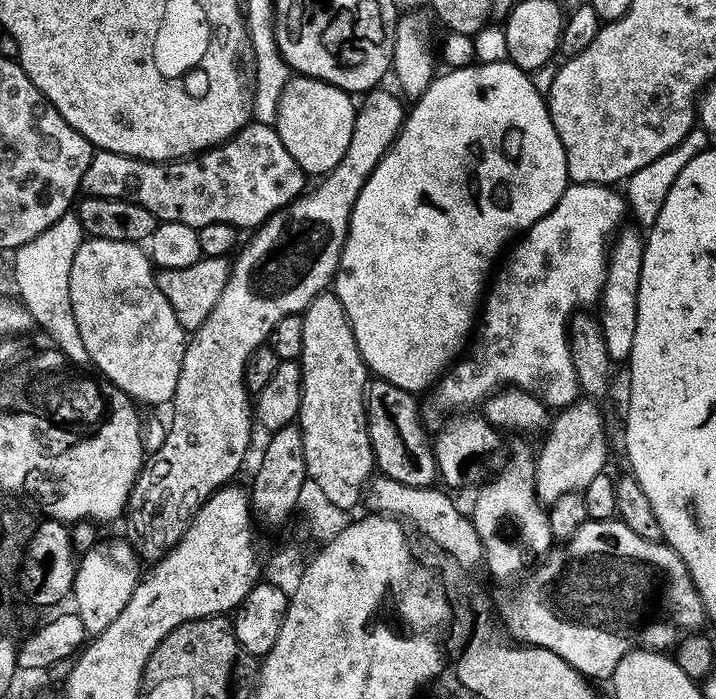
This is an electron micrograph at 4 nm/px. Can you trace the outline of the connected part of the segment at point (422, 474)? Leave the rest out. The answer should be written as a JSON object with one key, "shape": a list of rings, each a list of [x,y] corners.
{"shape":[[[379,378],[369,379],[364,394],[370,446],[376,459],[376,468],[394,482],[426,488],[437,479],[438,471],[430,436],[424,433],[426,425],[422,419],[422,408],[418,400],[416,404],[416,400],[413,393]]]}

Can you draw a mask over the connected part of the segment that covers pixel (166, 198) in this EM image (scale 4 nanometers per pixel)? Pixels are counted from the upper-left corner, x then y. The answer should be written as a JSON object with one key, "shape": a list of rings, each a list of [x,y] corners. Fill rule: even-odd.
{"shape":[[[249,122],[223,144],[183,160],[139,160],[126,154],[93,151],[80,187],[90,196],[138,202],[160,222],[185,223],[197,230],[212,223],[255,230],[305,191],[304,180],[302,166],[290,158],[290,150],[282,146],[275,127]]]}

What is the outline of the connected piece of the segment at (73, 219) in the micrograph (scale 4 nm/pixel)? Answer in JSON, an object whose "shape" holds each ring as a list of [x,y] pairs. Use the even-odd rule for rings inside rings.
{"shape":[[[70,210],[63,215],[54,226],[48,227],[37,238],[26,242],[13,253],[12,274],[20,294],[19,299],[28,313],[31,314],[33,323],[39,326],[53,339],[55,347],[63,351],[71,365],[89,367],[91,360],[86,351],[85,342],[78,331],[77,319],[74,318],[73,303],[70,302],[70,271],[74,262],[74,254],[85,240],[84,227],[79,222],[75,211]]]}

